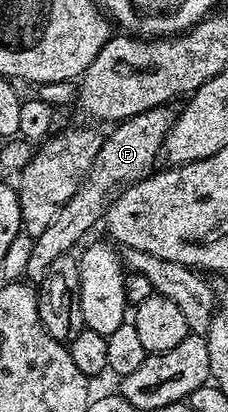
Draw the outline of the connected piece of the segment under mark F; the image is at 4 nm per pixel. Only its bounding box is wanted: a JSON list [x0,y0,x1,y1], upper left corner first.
[25,105,176,283]

